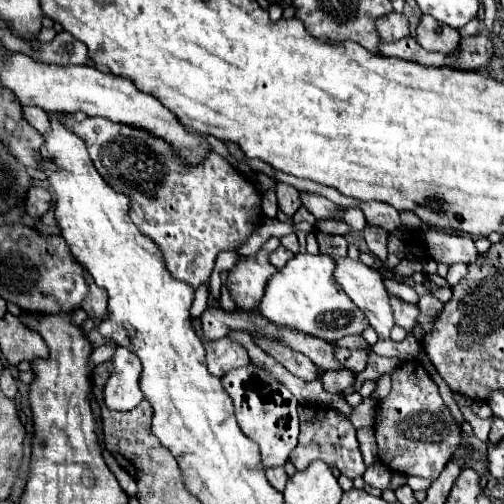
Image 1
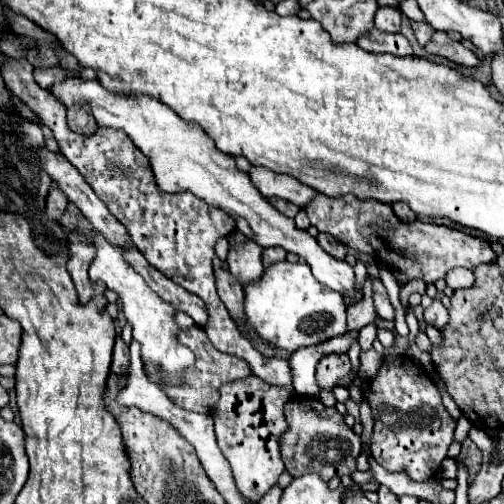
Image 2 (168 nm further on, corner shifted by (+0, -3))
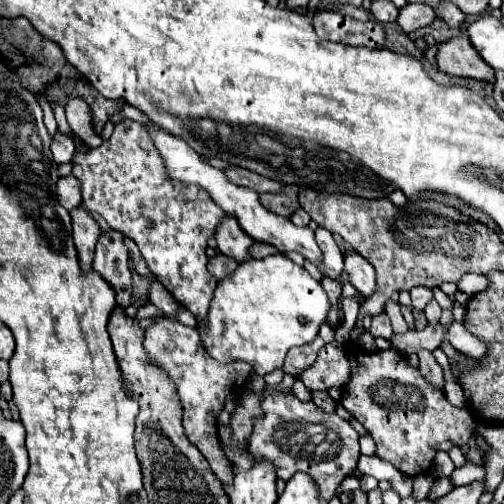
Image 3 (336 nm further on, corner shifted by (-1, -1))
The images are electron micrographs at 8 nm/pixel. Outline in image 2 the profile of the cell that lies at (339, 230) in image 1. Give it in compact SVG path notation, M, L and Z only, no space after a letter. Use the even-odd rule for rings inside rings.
M314 194L308 206L304 206L308 220L312 226L318 228L318 232L332 234L338 242L346 244L348 248L356 252L364 252L374 256L378 264L392 270L398 284L406 284L414 278L424 280L426 284L436 282L438 278L446 278L446 272L462 266L474 270L478 264L492 264L496 262L496 252L484 238L470 236L466 232L438 226L438 224L426 224L420 220L414 222L402 222L394 212L390 204L378 202L378 200L360 200L352 194L330 198L324 194Z

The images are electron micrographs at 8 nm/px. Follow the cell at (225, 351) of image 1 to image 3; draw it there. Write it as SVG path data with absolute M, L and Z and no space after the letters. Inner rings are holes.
M157 316L153 324L145 330L143 348L151 358L151 364L165 370L177 386L177 394L183 406L183 428L187 438L203 452L203 456L211 464L211 470L217 472L219 480L231 484L237 468L251 468L253 464L247 456L237 456L237 452L231 448L229 428L229 416L243 390L243 378L251 370L241 362L221 364L213 360L201 348L201 334L197 332L197 326L191 328L161 316Z

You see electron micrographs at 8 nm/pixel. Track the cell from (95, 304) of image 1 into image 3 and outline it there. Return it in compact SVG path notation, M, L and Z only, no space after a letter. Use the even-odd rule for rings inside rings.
M75 208L71 212L71 220L73 220L73 240L75 240L75 248L79 254L79 264L83 272L91 272L93 270L93 256L95 256L95 244L101 236L99 224L95 222L95 218L83 210L83 208Z

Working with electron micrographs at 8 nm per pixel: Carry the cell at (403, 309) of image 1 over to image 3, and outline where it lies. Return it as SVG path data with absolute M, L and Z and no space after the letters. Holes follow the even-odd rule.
M357 252L345 254L345 272L349 274L349 282L365 296L369 298L377 290L377 276L375 268Z

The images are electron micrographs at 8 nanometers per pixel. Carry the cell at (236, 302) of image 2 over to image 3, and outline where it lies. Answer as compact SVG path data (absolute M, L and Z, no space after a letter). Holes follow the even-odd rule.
M217 254L217 256L211 258L209 264L207 264L211 276L215 276L217 282L221 282L221 280L225 280L229 274L233 274L233 270L237 270L237 266L239 266L239 262L231 260L231 258L225 256L225 254Z

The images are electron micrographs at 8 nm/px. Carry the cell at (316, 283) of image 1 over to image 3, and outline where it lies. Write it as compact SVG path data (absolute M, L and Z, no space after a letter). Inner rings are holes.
M285 254L265 260L247 260L217 284L209 306L207 328L199 326L205 350L219 362L245 360L259 376L283 368L283 360L293 346L315 340L321 324L327 322L331 302L321 286L303 266L297 266Z

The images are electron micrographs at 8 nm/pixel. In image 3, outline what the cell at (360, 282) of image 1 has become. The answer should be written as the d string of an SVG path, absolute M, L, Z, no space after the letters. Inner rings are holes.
M157 124L147 126L147 132L149 132L149 138L153 140L155 148L159 150L159 154L163 158L165 174L169 176L169 180L177 180L177 182L183 182L183 184L197 184L197 186L201 186L205 192L209 192L209 196L213 198L213 202L219 208L223 208L227 214L233 214L239 220L239 226L253 240L273 244L283 254L285 252L291 252L291 250L293 252L299 252L299 254L303 254L313 264L321 264L323 262L323 254L321 254L319 246L315 244L315 236L313 236L313 230L311 228L299 228L289 218L277 216L277 214L265 210L263 204L259 202L259 194L257 192L253 192L251 188L241 188L241 186L233 184L225 176L223 170L217 170L209 162L205 162L205 158L199 152L195 152L193 148L189 148L189 144L185 140L179 140L179 136L171 136L171 132L161 130L161 126L157 126Z

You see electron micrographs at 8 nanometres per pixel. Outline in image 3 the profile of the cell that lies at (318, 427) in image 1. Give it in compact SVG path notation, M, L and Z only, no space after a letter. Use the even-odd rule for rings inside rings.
M285 376L281 386L285 386L285 394L267 396L261 404L265 416L255 418L255 428L251 434L249 450L263 460L271 460L277 464L277 476L289 480L295 472L307 472L319 484L321 496L329 500L345 476L349 476L357 468L359 452L359 434L351 428L351 424L337 416L337 412L325 412L313 402L301 402L299 398L289 394L293 386L293 376Z

